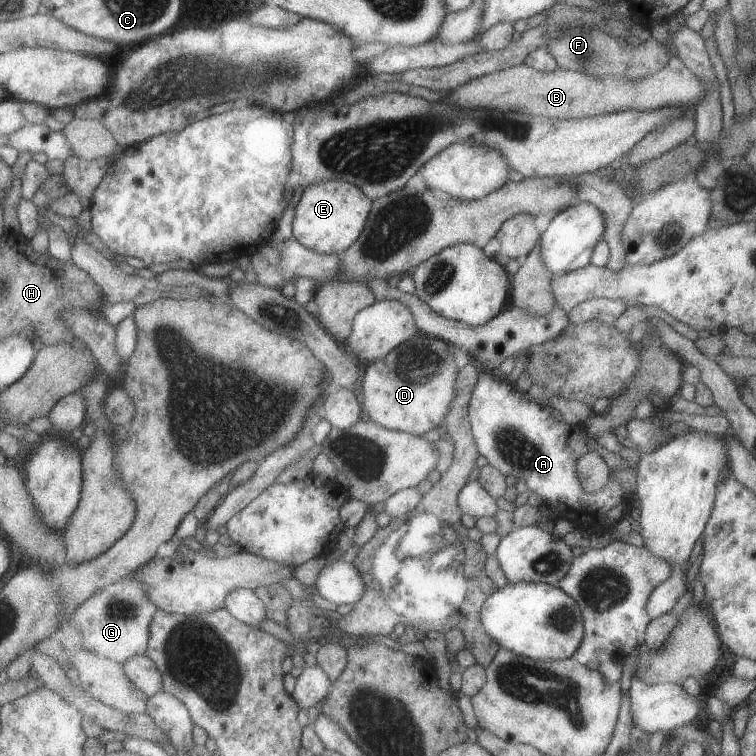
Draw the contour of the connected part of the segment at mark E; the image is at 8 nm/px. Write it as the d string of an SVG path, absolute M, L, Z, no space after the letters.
M327 179L303 190L295 208L293 236L307 248L335 254L349 250L364 233L372 212L372 198L356 184L341 179Z

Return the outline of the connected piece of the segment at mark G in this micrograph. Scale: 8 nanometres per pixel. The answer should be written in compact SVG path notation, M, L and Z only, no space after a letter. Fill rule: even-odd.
M133 574L88 598L76 610L72 622L83 633L82 645L89 652L124 663L137 655L146 654L150 626L158 610L158 606L136 580L136 574Z

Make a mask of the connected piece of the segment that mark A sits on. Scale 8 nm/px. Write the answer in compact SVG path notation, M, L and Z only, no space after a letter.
M481 365L480 368L480 377L471 401L470 419L480 454L484 455L489 464L506 473L509 472L517 479L525 479L530 490L542 498L543 504L553 511L554 516L572 522L574 528L581 530L583 534L599 533L600 528L603 528L603 531L606 530L602 526L603 521L615 525L623 516L628 516L631 506L628 504L625 494L621 492L618 483L608 481L596 493L589 493L580 486L579 478L577 478L577 461L581 455L591 451L585 445L585 435L587 434L583 426L571 426L563 420L553 420L549 404L541 405L535 400L531 400L526 394L519 392L515 383L511 384L511 382L503 380L493 372L493 369L485 369Z

